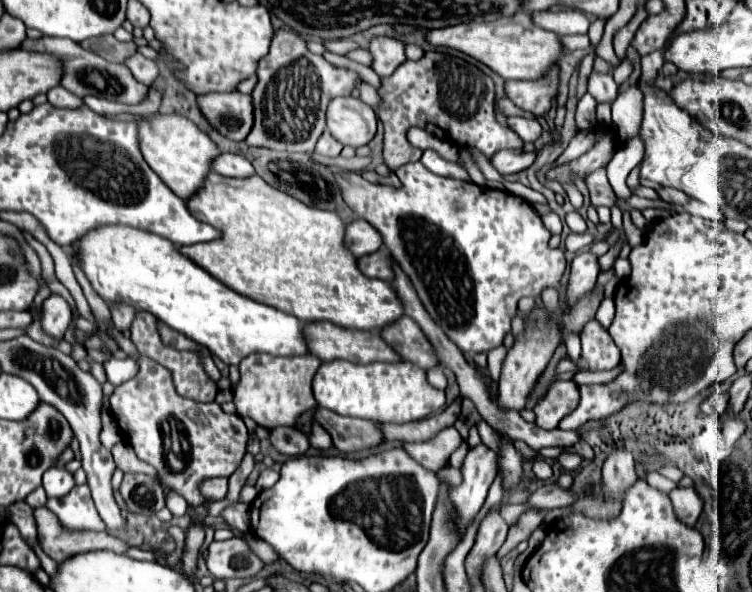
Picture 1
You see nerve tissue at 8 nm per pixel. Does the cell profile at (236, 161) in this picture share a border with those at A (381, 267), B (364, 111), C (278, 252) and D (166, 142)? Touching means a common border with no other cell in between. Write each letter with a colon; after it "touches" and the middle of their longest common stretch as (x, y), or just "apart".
A: apart
B: apart
C: touches (230, 176)
D: touches (212, 161)

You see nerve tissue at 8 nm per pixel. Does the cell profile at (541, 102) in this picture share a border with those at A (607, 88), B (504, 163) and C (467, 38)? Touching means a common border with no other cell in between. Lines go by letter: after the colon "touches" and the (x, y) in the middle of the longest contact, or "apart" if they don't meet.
A: apart
B: apart
C: touches (533, 79)

